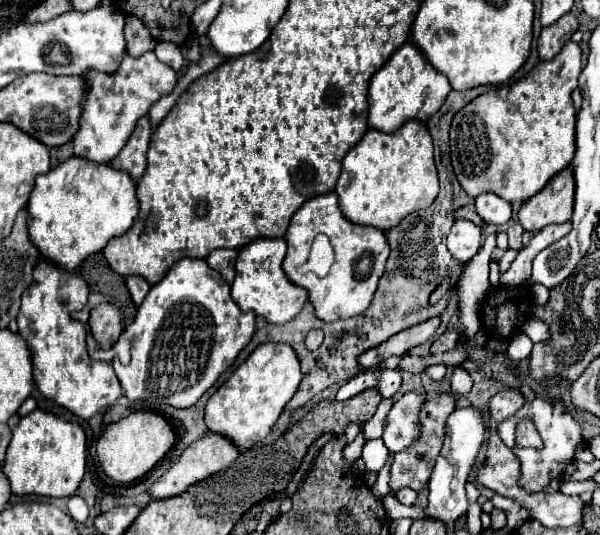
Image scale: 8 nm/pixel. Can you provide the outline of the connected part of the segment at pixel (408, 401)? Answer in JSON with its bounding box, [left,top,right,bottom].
[382,390,426,452]

